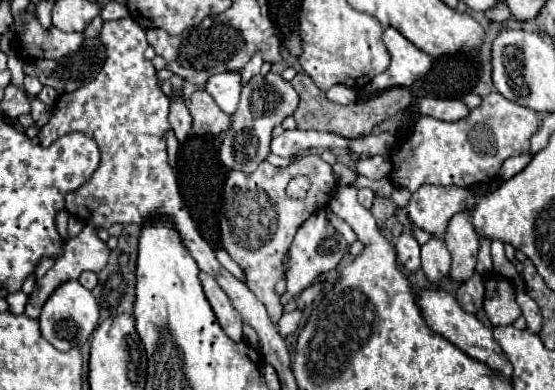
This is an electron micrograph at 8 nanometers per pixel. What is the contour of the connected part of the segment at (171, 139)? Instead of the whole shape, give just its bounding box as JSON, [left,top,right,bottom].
[165,130,179,166]

